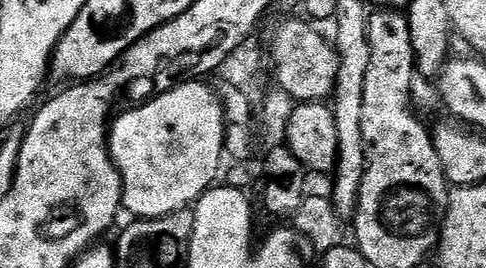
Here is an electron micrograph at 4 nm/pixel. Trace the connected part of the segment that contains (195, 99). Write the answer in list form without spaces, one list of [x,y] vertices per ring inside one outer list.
[[[191,81],[189,83],[181,83],[178,87],[173,87],[170,91],[163,91],[157,95],[154,96],[153,99],[143,102],[141,105],[134,105],[131,107],[134,107],[131,109],[131,111],[126,111],[123,113],[122,116],[115,118],[113,120],[112,126],[109,128],[108,131],[108,142],[110,145],[110,156],[114,158],[114,164],[116,165],[116,169],[118,170],[118,173],[120,177],[122,178],[122,206],[125,208],[125,210],[128,212],[131,211],[131,216],[140,218],[140,219],[159,219],[160,217],[164,217],[168,213],[172,213],[173,211],[185,211],[187,208],[189,208],[191,205],[197,203],[199,197],[204,194],[206,191],[209,191],[211,187],[215,186],[216,180],[214,179],[218,175],[218,166],[221,165],[222,159],[224,160],[224,148],[226,146],[226,124],[228,122],[228,116],[227,112],[224,110],[222,106],[222,100],[219,98],[219,96],[216,94],[214,95],[214,91],[210,87],[205,87],[207,84],[202,81]]]

